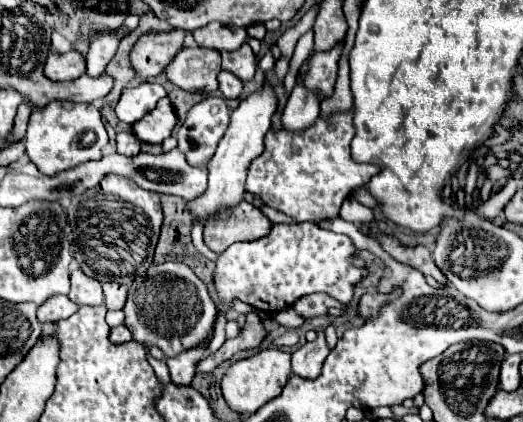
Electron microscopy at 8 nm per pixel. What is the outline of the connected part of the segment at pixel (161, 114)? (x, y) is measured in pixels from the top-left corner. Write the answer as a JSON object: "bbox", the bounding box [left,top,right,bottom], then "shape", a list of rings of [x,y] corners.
{"bbox":[131,96,177,144],"shape":[[[165,96],[159,100],[159,104],[153,108],[151,114],[143,116],[143,120],[137,120],[131,128],[141,142],[161,144],[165,138],[171,136],[175,124],[177,124],[177,116],[173,112],[171,100]]]}

